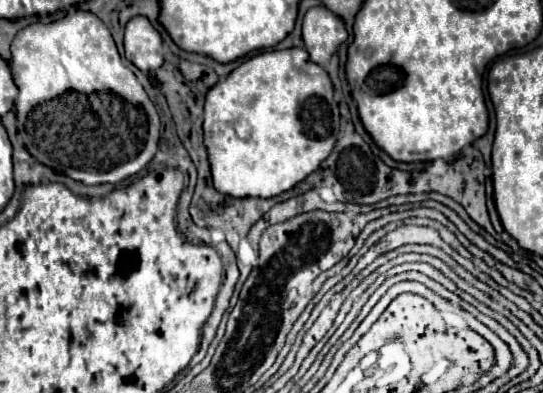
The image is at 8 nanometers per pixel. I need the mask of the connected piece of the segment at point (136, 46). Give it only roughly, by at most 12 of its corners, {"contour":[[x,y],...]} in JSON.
{"contour":[[147,17],[125,27],[125,57],[141,71],[163,65],[163,39]]}

